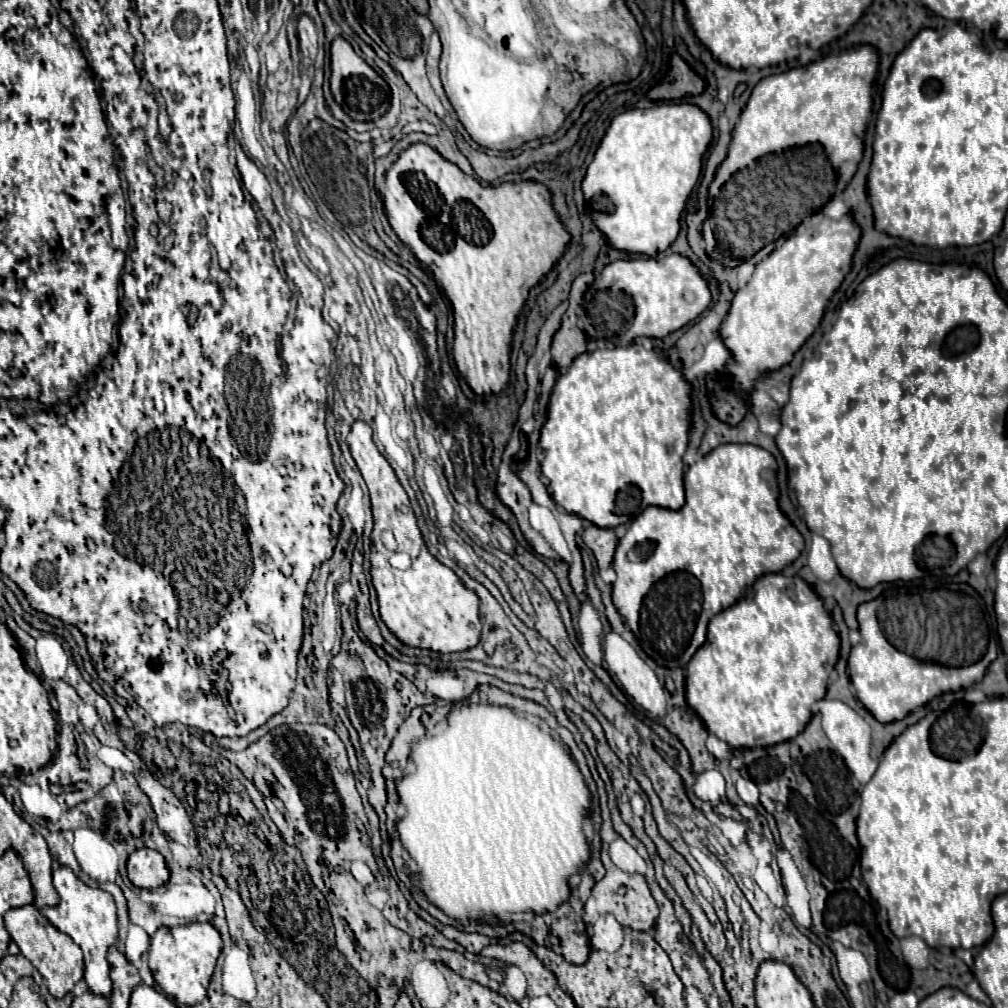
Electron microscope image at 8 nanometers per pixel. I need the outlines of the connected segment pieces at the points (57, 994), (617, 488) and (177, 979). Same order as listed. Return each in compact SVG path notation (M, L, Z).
M34 904L22 906L22 908L12 908L4 914L4 924L6 930L10 932L12 940L18 944L20 952L38 968L38 972L44 978L44 984L48 986L50 994L54 998L64 998L78 980L84 976L84 962L82 962L82 950L74 940L60 932L56 926L48 922L46 916L40 914L40 910Z
M628 344L628 346L616 346L616 348L600 348L594 352L584 352L578 356L572 366L556 380L554 392L550 396L548 404L548 420L540 434L540 446L544 450L542 460L542 474L550 480L550 490L554 494L554 500L558 506L562 506L566 512L578 514L584 520L600 526L600 528L616 528L632 518L636 518L644 508L648 506L662 506L670 510L678 510L684 506L684 462L682 456L688 446L688 432L690 432L690 394L692 386L682 376L682 364L672 364L670 360L662 360L658 350L646 350L640 344Z
M192 922L184 926L172 926L172 928L160 926L152 936L148 964L156 984L164 990L164 994L168 994L180 1004L194 1006L206 998L206 990L214 974L220 952L222 952L220 932L208 922L204 924Z

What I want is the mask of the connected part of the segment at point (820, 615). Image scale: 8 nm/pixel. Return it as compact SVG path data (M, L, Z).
M764 574L752 586L750 598L740 598L710 620L706 642L696 650L686 668L688 706L704 720L712 734L732 748L774 746L792 740L810 722L812 704L824 698L838 650L840 638L832 628L832 614L824 608L814 588L798 576Z

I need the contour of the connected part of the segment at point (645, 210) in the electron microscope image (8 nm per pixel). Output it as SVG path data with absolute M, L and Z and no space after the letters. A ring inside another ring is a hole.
M662 104L648 110L628 110L618 114L606 130L594 160L582 182L586 200L598 200L606 196L614 204L614 212L590 212L596 226L604 232L612 248L656 256L664 252L680 234L680 216L690 198L700 174L702 156L712 140L712 122L708 114L696 104Z

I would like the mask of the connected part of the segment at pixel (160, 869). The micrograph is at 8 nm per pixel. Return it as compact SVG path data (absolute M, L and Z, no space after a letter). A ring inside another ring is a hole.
M142 848L142 850L136 850L134 854L130 854L130 858L128 858L128 878L138 888L154 890L168 882L170 870L160 852Z

